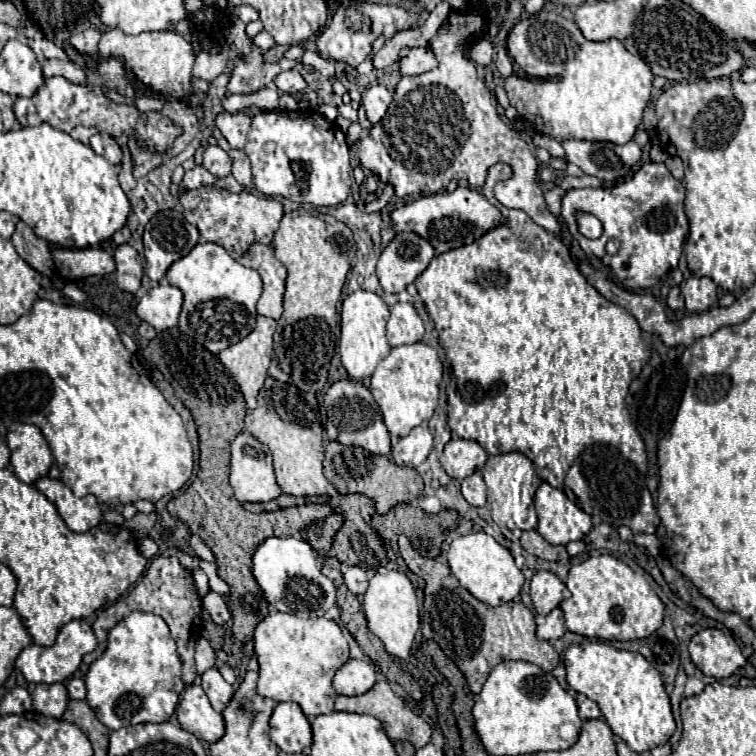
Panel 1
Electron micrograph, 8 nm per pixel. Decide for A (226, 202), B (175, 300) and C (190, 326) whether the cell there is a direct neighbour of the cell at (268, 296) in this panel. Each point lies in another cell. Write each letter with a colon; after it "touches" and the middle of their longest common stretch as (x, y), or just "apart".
A: touches (252, 244)
B: apart
C: touches (261, 281)

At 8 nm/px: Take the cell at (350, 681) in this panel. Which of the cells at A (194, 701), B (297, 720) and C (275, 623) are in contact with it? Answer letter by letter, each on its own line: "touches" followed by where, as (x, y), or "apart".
A: apart
B: apart
C: touches (334, 675)

